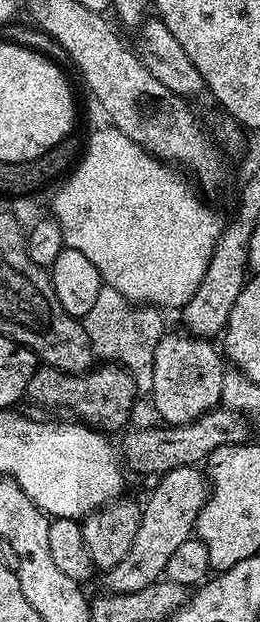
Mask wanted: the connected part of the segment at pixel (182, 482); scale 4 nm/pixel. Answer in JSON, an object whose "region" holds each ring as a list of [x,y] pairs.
{"region":[[[196,465],[180,466],[168,470],[156,479],[157,487],[141,506],[139,532],[131,540],[131,548],[115,568],[104,571],[104,589],[110,594],[130,594],[147,588],[152,582],[162,581],[167,560],[179,549],[183,540],[194,537],[197,517],[207,497],[207,478]]]}

